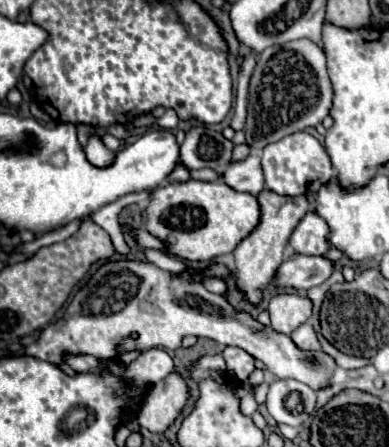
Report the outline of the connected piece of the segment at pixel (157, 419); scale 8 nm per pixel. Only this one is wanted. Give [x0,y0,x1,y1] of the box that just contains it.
[138,372,186,430]

